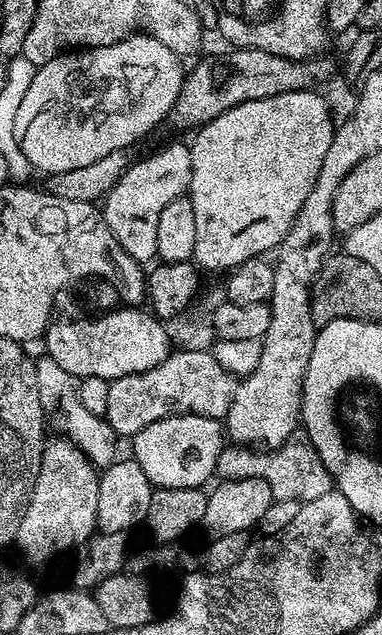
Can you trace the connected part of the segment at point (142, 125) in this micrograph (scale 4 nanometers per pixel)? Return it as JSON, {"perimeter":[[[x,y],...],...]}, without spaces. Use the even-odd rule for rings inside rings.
{"perimeter":[[[130,35],[126,39],[121,39],[118,43],[104,45],[103,47],[88,47],[85,49],[71,49],[61,55],[57,55],[52,61],[48,61],[44,66],[35,70],[32,77],[32,85],[28,85],[28,93],[24,93],[24,101],[20,101],[20,109],[16,109],[16,141],[22,147],[24,157],[28,157],[31,168],[38,167],[45,173],[55,175],[56,173],[68,173],[68,169],[80,169],[84,165],[92,165],[92,161],[100,161],[100,157],[108,157],[108,153],[116,153],[133,148],[133,143],[137,139],[142,139],[158,122],[165,120],[174,108],[174,102],[178,100],[178,94],[182,88],[184,78],[183,60],[168,45],[160,45],[156,37],[151,35]]]}

